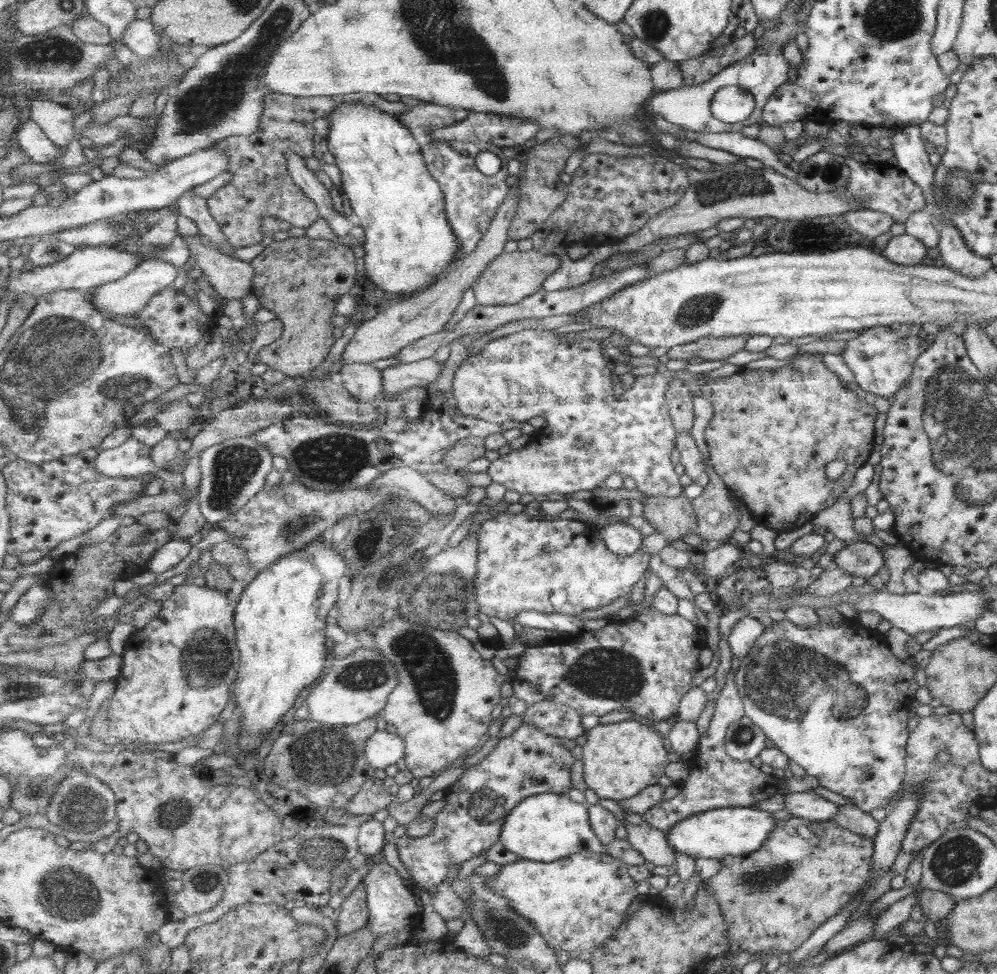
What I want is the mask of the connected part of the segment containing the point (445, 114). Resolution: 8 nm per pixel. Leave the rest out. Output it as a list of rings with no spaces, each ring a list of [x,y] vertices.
[[[425,103],[417,106],[410,106],[407,112],[397,114],[399,119],[409,128],[419,126],[422,129],[427,127],[443,128],[453,126],[461,120],[465,120],[471,109],[458,109],[457,107]]]

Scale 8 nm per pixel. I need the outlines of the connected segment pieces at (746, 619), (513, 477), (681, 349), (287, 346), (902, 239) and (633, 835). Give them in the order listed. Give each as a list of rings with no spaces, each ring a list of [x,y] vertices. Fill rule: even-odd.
[[[751,614],[739,618],[731,627],[726,637],[731,656],[744,657],[753,647],[757,637],[761,637],[765,624]]]
[[[523,330],[503,338],[493,340],[486,344],[483,350],[476,356],[465,359],[455,371],[453,378],[453,387],[448,398],[455,401],[460,413],[467,417],[485,420],[487,422],[503,423],[506,421],[518,421],[525,423],[531,418],[542,417],[545,419],[545,425],[535,430],[529,438],[529,441],[520,449],[511,450],[509,453],[500,456],[490,464],[488,475],[492,478],[491,482],[504,484],[508,489],[520,492],[522,495],[531,494],[533,496],[543,496],[556,492],[558,494],[573,494],[581,490],[595,490],[597,486],[603,486],[605,480],[611,474],[622,474],[630,485],[634,485],[636,490],[643,496],[665,496],[667,498],[677,498],[684,494],[684,487],[681,486],[679,474],[675,472],[673,465],[673,450],[677,444],[677,429],[674,426],[674,420],[671,417],[669,404],[667,402],[667,392],[670,390],[671,382],[669,375],[654,374],[645,375],[639,378],[631,390],[617,396],[613,383],[616,381],[616,374],[613,365],[609,362],[607,356],[602,352],[602,346],[599,341],[584,341],[581,343],[573,342],[572,346],[564,344],[561,335],[555,335],[551,331],[543,330]]]
[[[747,335],[704,337],[695,343],[683,344],[672,350],[667,355],[670,359],[685,360],[725,360],[744,348]]]
[[[305,234],[299,237],[289,237],[283,241],[273,240],[265,246],[251,262],[255,275],[252,281],[254,294],[262,301],[262,307],[277,314],[285,325],[285,333],[279,340],[265,346],[257,356],[256,362],[268,365],[273,370],[281,370],[291,378],[311,377],[311,372],[327,358],[331,352],[335,338],[331,318],[337,314],[338,301],[348,294],[355,284],[357,268],[353,250],[341,242],[311,238]]]
[[[903,233],[892,236],[885,244],[885,248],[879,253],[883,258],[891,261],[892,264],[912,266],[919,265],[926,252],[927,248],[917,238]]]
[[[622,810],[627,814],[623,827],[631,846],[654,865],[671,866],[677,870],[678,853],[675,848],[671,848],[669,836],[648,824],[644,815]]]

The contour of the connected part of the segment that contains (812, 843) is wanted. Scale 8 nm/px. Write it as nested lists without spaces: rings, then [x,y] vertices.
[[[798,817],[787,818],[787,820],[774,820],[773,829],[767,834],[766,842],[758,850],[751,851],[747,855],[725,855],[719,857],[719,867],[717,874],[709,877],[706,884],[702,886],[703,889],[709,889],[714,896],[714,900],[718,903],[724,917],[727,937],[730,940],[729,954],[739,954],[739,952],[749,952],[752,956],[754,953],[762,950],[771,950],[771,948],[780,950],[780,952],[793,952],[795,948],[799,947],[803,940],[807,940],[811,936],[811,932],[825,922],[827,918],[835,916],[843,906],[851,903],[856,895],[866,886],[870,880],[869,870],[871,870],[871,854],[873,852],[873,841],[871,837],[865,835],[857,835],[852,831],[840,828],[832,820],[825,821],[807,821]]]

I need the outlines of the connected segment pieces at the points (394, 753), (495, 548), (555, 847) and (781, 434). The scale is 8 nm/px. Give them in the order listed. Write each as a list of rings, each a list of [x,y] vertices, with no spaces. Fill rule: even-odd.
[[[378,730],[367,741],[366,758],[371,765],[377,768],[394,766],[406,756],[405,740],[397,732],[389,733]]]
[[[498,513],[480,523],[480,550],[478,552],[477,581],[475,594],[479,610],[513,622],[519,613],[531,610],[547,614],[581,614],[585,610],[603,608],[617,598],[633,592],[635,584],[645,576],[652,556],[643,550],[632,556],[612,552],[595,525],[578,520],[551,520],[527,515],[527,513]]]
[[[551,792],[521,801],[507,818],[500,842],[519,858],[540,863],[554,863],[581,852],[607,853],[607,848],[591,827],[588,805]]]
[[[807,352],[796,354],[793,355],[789,364],[785,364],[774,370],[748,369],[743,366],[740,370],[735,371],[727,377],[709,379],[701,387],[700,393],[705,398],[705,401],[709,400],[712,409],[712,418],[709,420],[707,426],[705,426],[703,438],[713,470],[723,481],[731,496],[737,498],[745,506],[755,524],[761,524],[761,526],[766,526],[776,532],[797,529],[806,521],[811,521],[816,512],[831,506],[851,484],[855,470],[859,466],[863,466],[874,445],[873,427],[878,412],[873,406],[867,405],[864,400],[859,400],[855,393],[845,387],[845,381],[840,380],[831,370],[825,367],[825,364],[821,361],[822,355],[821,353]],[[835,458],[845,461],[845,470],[837,479],[828,480],[825,476],[825,465],[827,462],[835,460]]]

